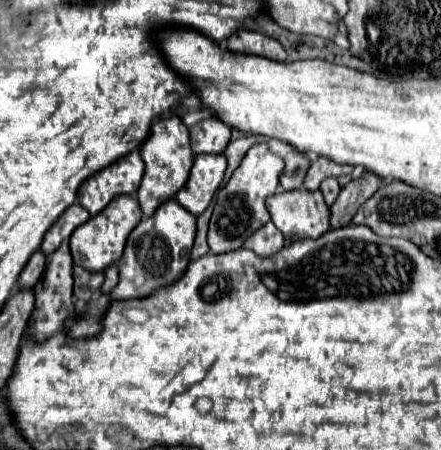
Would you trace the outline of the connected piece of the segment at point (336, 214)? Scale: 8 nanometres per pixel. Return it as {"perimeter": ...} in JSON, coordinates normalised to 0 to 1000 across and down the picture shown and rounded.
{"perimeter":[[[832,387],[823,396],[796,400],[769,431],[764,449],[751,458],[751,507],[773,507],[796,493],[805,471],[819,462],[828,444],[846,436],[846,427],[868,413],[868,400],[846,391],[832,400]]]}

